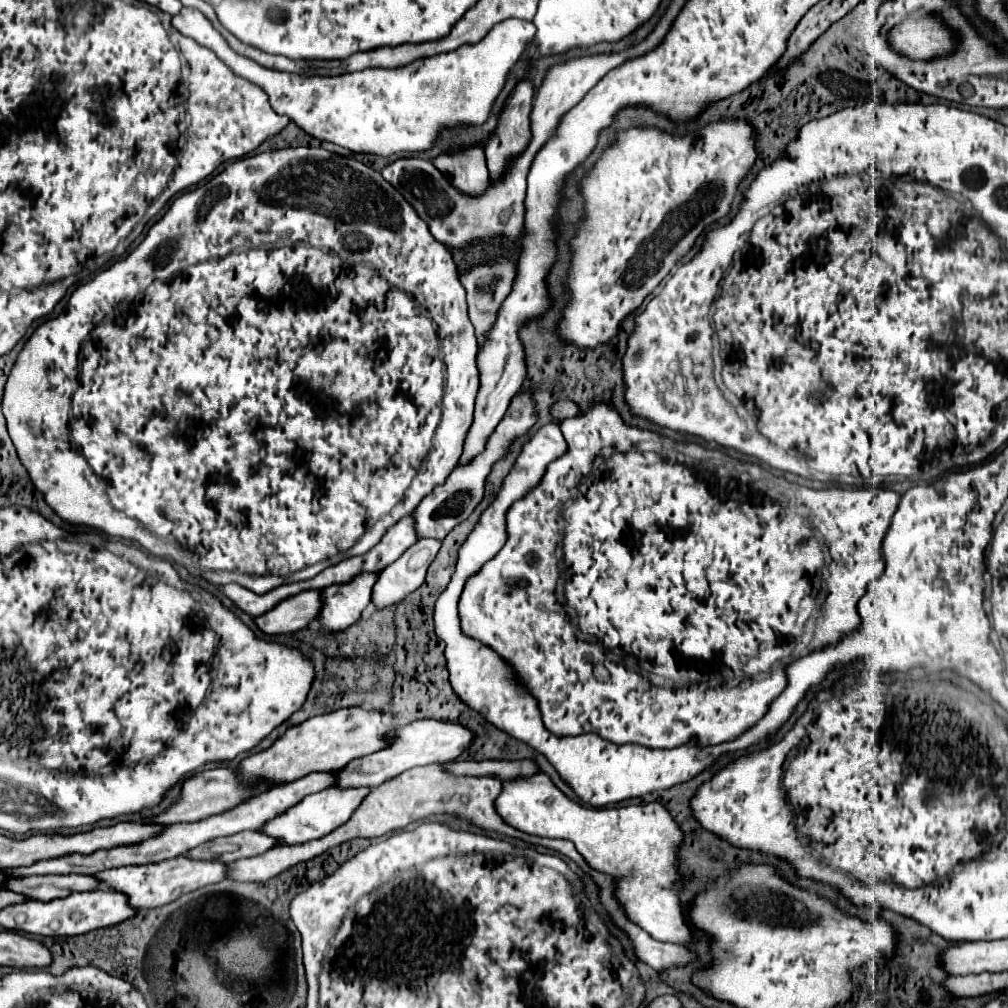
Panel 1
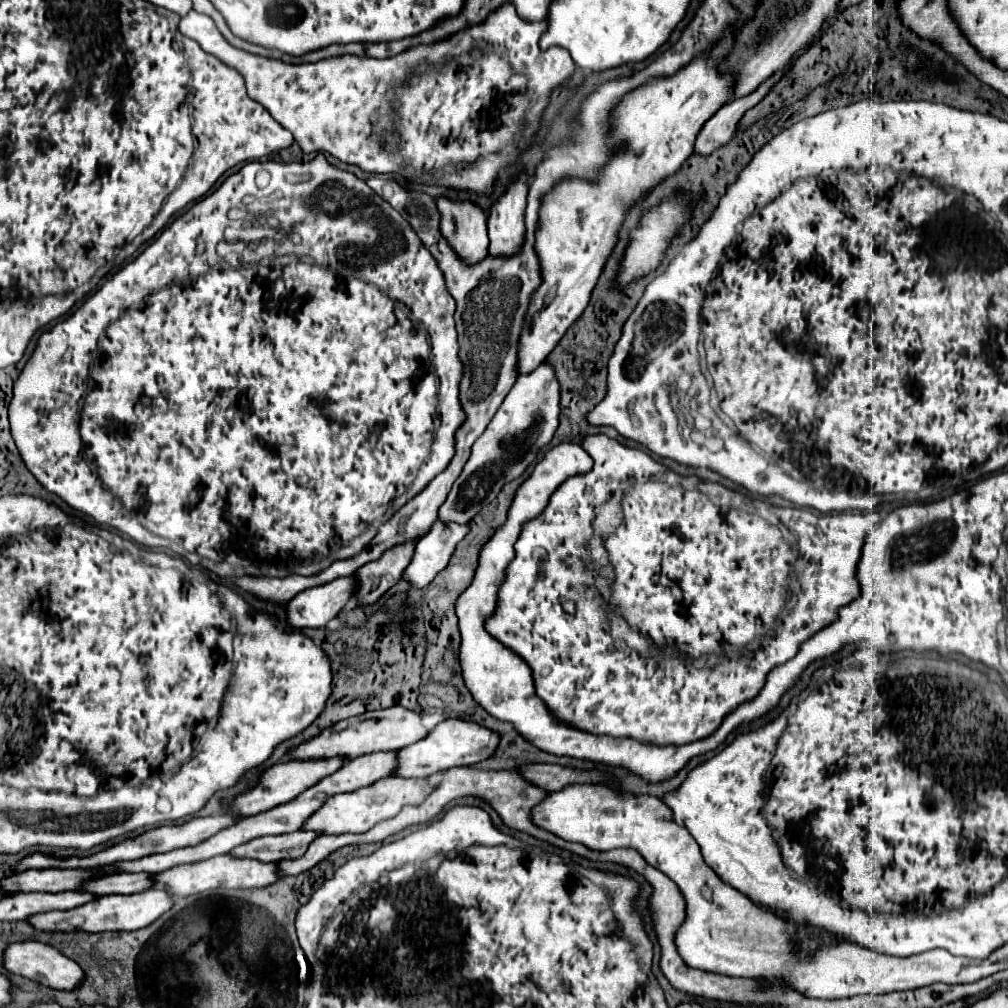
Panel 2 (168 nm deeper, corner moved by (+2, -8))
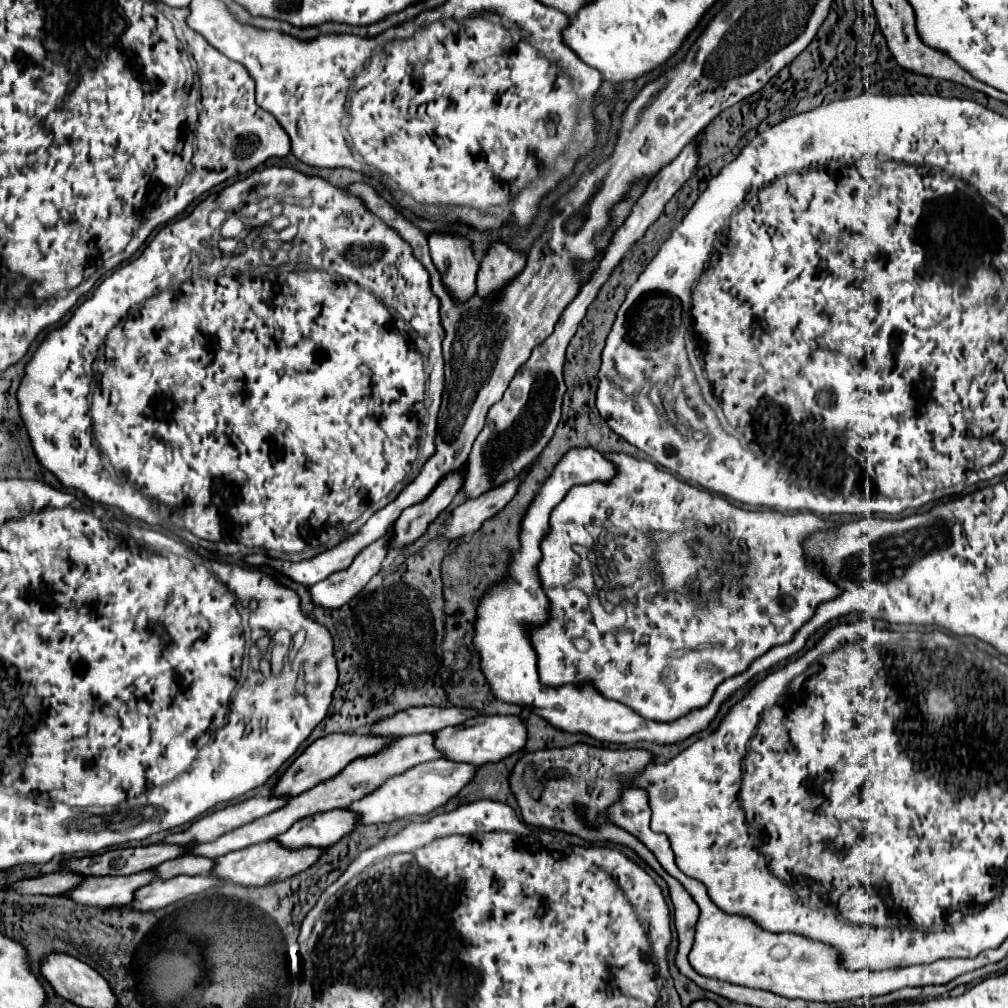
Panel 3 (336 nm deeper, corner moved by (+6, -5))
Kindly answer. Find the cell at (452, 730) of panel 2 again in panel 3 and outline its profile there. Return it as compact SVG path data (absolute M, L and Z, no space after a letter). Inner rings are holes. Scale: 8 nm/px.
M476 716L458 726L448 726L436 732L436 746L446 754L446 758L456 762L468 762L474 766L500 762L520 750L524 750L528 740L528 728L518 716Z

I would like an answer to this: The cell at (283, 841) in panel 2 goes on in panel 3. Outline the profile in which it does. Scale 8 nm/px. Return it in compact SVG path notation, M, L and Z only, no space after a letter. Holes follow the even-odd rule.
M328 810L298 820L288 832L280 834L276 840L286 848L294 850L302 846L328 848L348 836L348 832L354 832L358 822L360 816L352 810Z

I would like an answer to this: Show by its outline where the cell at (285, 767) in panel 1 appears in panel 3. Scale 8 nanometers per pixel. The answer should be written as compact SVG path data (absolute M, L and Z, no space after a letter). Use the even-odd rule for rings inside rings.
M422 706L422 708L410 708L404 712L398 712L396 716L388 716L372 726L370 734L376 736L410 736L410 734L422 734L422 732L438 732L446 726L462 724L466 718L472 718L476 714L466 716L456 706Z

